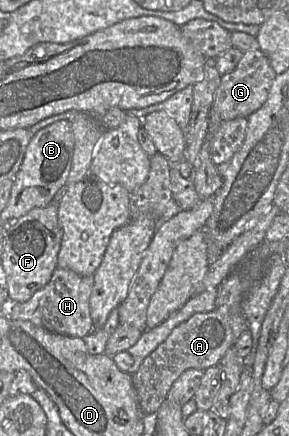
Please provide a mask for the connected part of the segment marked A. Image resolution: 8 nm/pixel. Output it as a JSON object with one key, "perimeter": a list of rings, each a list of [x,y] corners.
{"perimeter":[[[214,309],[193,314],[187,321],[175,327],[170,335],[141,363],[132,374],[133,386],[143,414],[157,413],[173,383],[188,369],[205,370],[219,364],[226,351],[248,328],[243,311],[228,313]]]}

